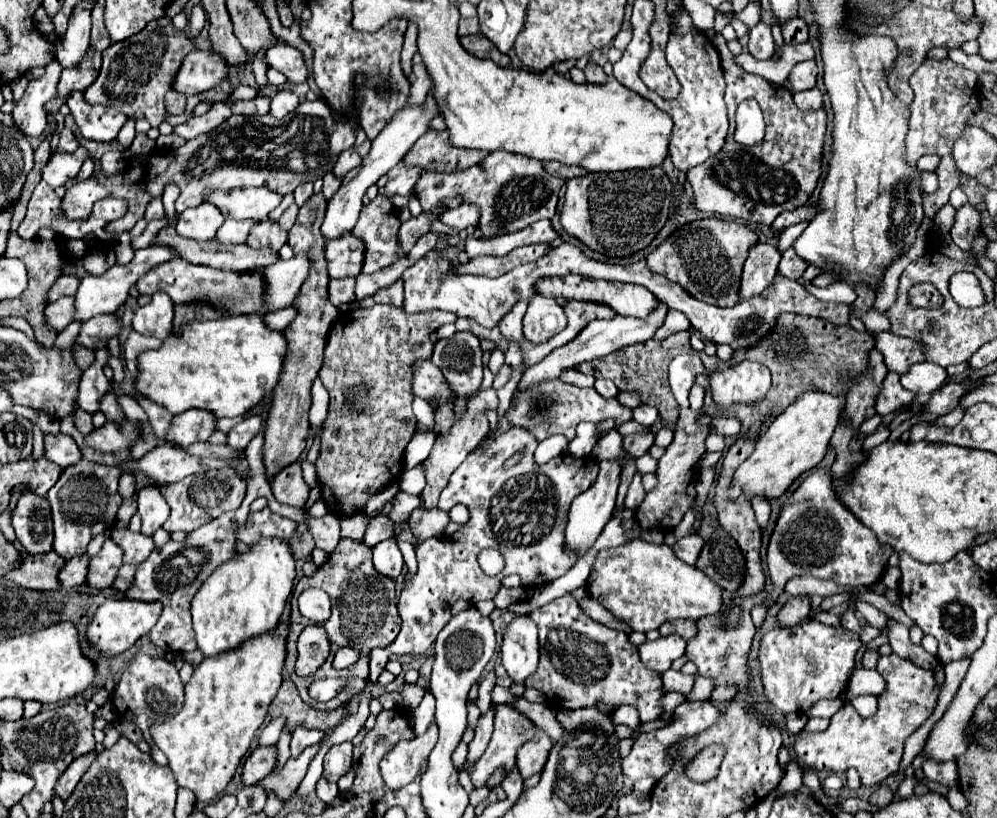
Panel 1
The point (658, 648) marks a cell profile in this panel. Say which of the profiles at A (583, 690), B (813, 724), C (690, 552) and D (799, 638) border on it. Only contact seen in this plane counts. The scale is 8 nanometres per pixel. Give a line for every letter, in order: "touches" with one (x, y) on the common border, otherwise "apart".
A: touches (644, 664)
B: apart
C: apart
D: apart

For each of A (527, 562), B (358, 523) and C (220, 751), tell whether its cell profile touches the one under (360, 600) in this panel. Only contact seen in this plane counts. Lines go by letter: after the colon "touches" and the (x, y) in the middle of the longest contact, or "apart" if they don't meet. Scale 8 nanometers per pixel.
A: touches (388, 644)
B: touches (351, 538)
C: touches (284, 644)

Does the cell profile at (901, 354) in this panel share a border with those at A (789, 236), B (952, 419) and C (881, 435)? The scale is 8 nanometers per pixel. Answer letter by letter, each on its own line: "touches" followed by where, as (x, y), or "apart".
A: apart
B: apart
C: apart

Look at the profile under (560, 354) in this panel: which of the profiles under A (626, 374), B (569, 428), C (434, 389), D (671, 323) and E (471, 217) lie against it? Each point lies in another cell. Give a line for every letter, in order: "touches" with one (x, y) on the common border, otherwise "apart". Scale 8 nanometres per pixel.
A: touches (613, 351)
B: touches (538, 384)
C: apart
D: touches (661, 323)
E: apart

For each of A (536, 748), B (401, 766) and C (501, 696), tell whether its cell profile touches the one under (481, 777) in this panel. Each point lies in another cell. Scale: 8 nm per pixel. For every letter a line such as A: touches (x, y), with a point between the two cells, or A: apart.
A: touches (521, 746)
B: apart
C: touches (503, 704)

